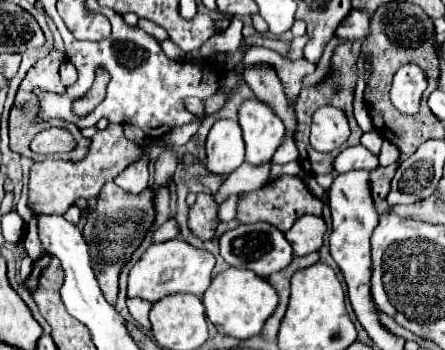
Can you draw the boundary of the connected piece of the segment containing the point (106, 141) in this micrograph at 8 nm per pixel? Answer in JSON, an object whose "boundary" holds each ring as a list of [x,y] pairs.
{"boundary":[[[108,124],[106,130],[98,130],[92,140],[86,156],[78,162],[70,160],[44,160],[34,162],[30,172],[30,208],[32,212],[58,212],[64,214],[76,198],[96,198],[104,182],[114,180],[130,162],[140,154],[140,146],[126,140],[120,124]]]}

